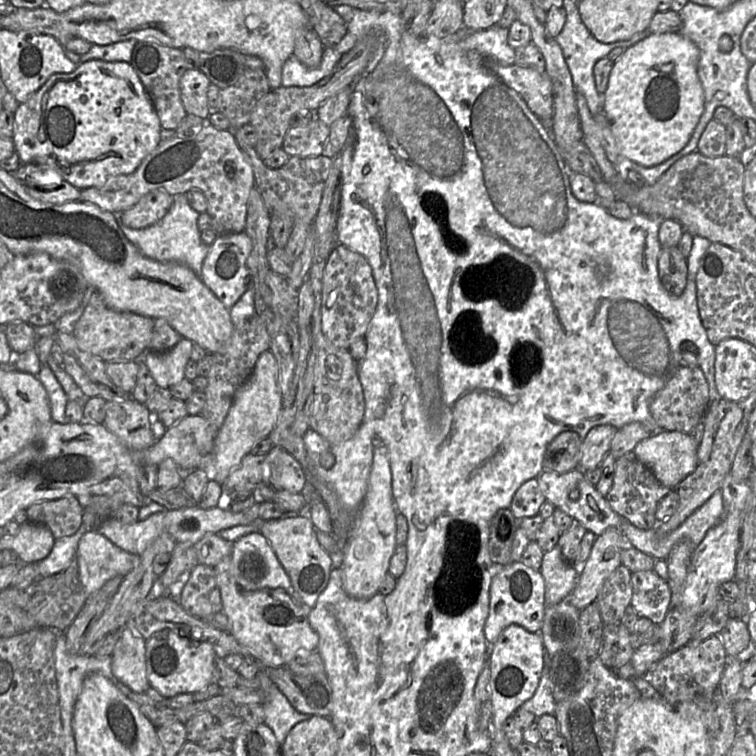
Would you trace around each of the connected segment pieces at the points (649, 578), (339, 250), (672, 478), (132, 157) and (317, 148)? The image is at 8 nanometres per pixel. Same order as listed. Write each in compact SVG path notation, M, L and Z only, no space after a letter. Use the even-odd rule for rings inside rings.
M655 570L632 573L631 605L639 617L647 617L659 625L673 606L673 595L668 581Z
M342 244L332 251L323 277L322 330L336 347L349 349L359 338L365 337L376 312L378 290L368 260Z
M658 430L649 438L640 441L633 452L662 484L676 488L687 475L698 467L697 450L698 445L689 433Z
M99 59L79 63L71 73L55 73L14 113L13 142L21 163L55 170L82 190L101 188L112 178L132 174L162 141L162 127L149 94L129 62Z
M315 112L316 117L306 126L290 128L287 132L284 141L283 149L291 157L316 157L323 154L325 149L325 144L330 135L330 127L323 123L318 117L317 112Z

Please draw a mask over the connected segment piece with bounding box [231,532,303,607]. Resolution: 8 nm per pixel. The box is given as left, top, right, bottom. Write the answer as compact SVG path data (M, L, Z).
M260 532L249 533L232 543L231 561L233 575L237 584L243 590L283 589L297 605L303 607L300 596L292 586L291 580L279 562L273 548Z

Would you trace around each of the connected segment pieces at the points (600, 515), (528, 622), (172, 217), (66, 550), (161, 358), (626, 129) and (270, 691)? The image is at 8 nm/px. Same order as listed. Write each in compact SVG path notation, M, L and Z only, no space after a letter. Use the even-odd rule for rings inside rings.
M580 468L565 473L542 471L538 479L542 484L546 500L567 513L572 519L578 520L587 531L593 532L596 536L601 535L610 527L619 528L621 516L610 507L606 497L601 495L595 486L586 479L584 472Z
M521 561L495 567L489 593L489 611L484 625L488 644L494 644L501 632L510 624L518 624L530 632L543 626L545 614L545 581L538 569L526 566Z
M185 194L174 195L174 202L168 213L155 224L142 229L127 227L123 224L120 213L115 214L124 235L145 256L162 262L184 264L201 278L202 265L210 246L201 240L201 232L197 225L200 213L190 206Z
M82 524L75 534L55 539L50 553L36 563L39 578L65 571L76 556L81 537L89 530L95 529Z
M182 338L166 352L147 350L143 360L158 387L168 388L185 378L185 367L191 359L193 342Z
M667 32L650 34L640 40L627 48L614 64L603 94L603 112L622 157L652 167L666 161L686 146L704 111L704 89L698 76L699 59L699 48L692 40L678 32ZM666 63L673 64L673 69L667 73L659 70Z
M260 670L257 678L264 697L264 724L273 731L277 742L282 746L293 726L307 720L310 715L297 711L266 673Z

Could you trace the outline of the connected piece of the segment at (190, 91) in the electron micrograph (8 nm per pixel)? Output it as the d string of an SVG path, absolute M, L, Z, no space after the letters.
M189 68L181 78L181 100L187 114L207 120L212 110L208 105L207 90L211 81L199 69Z

